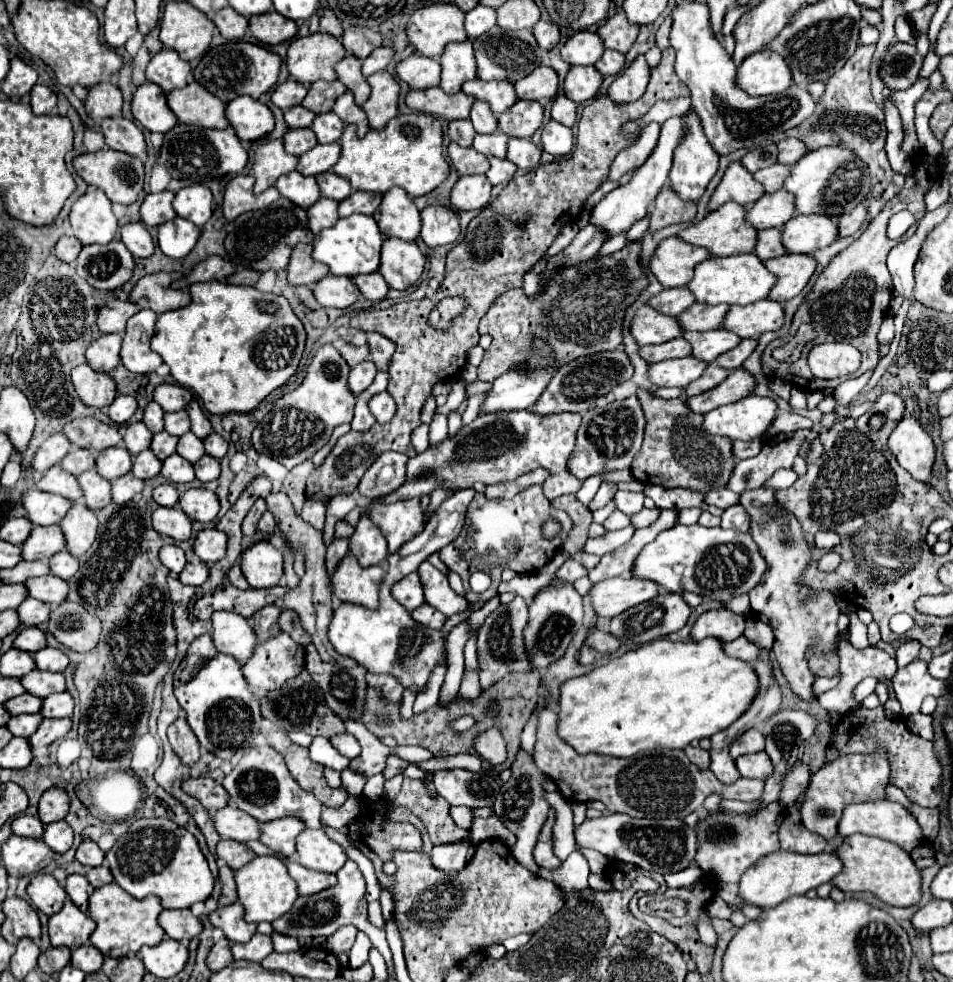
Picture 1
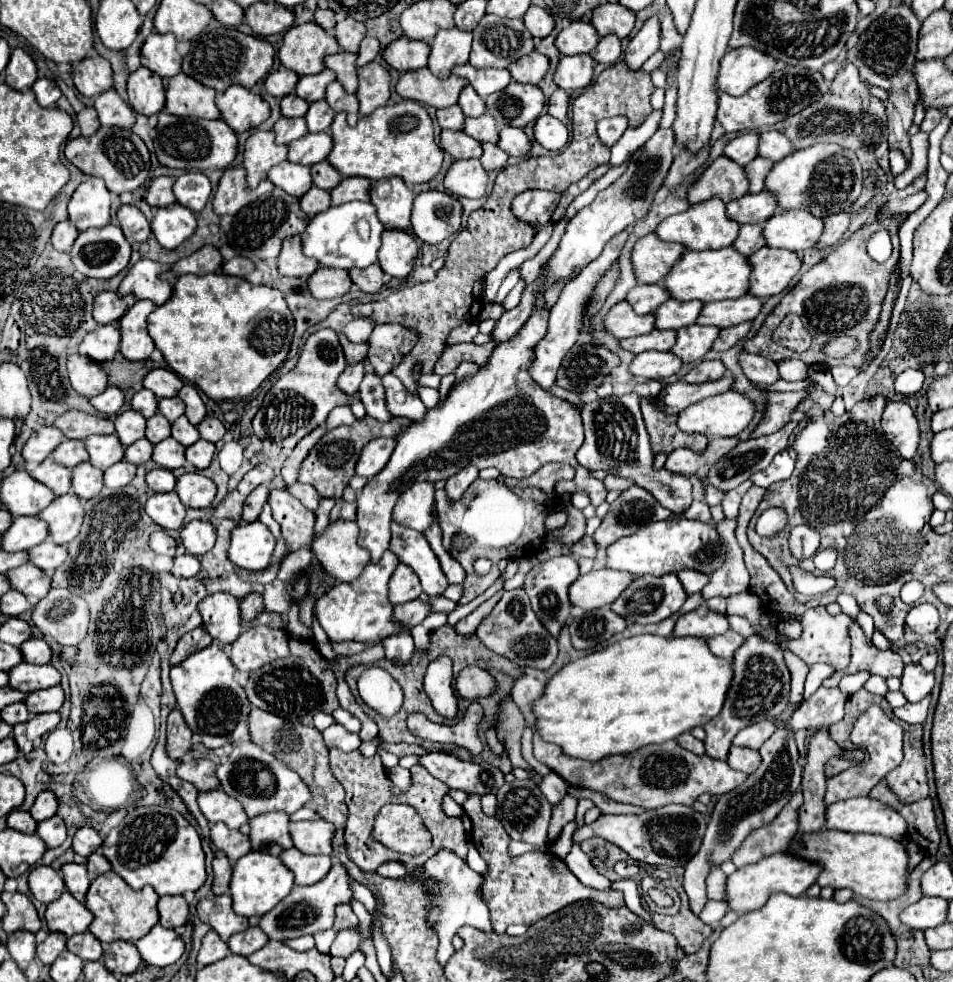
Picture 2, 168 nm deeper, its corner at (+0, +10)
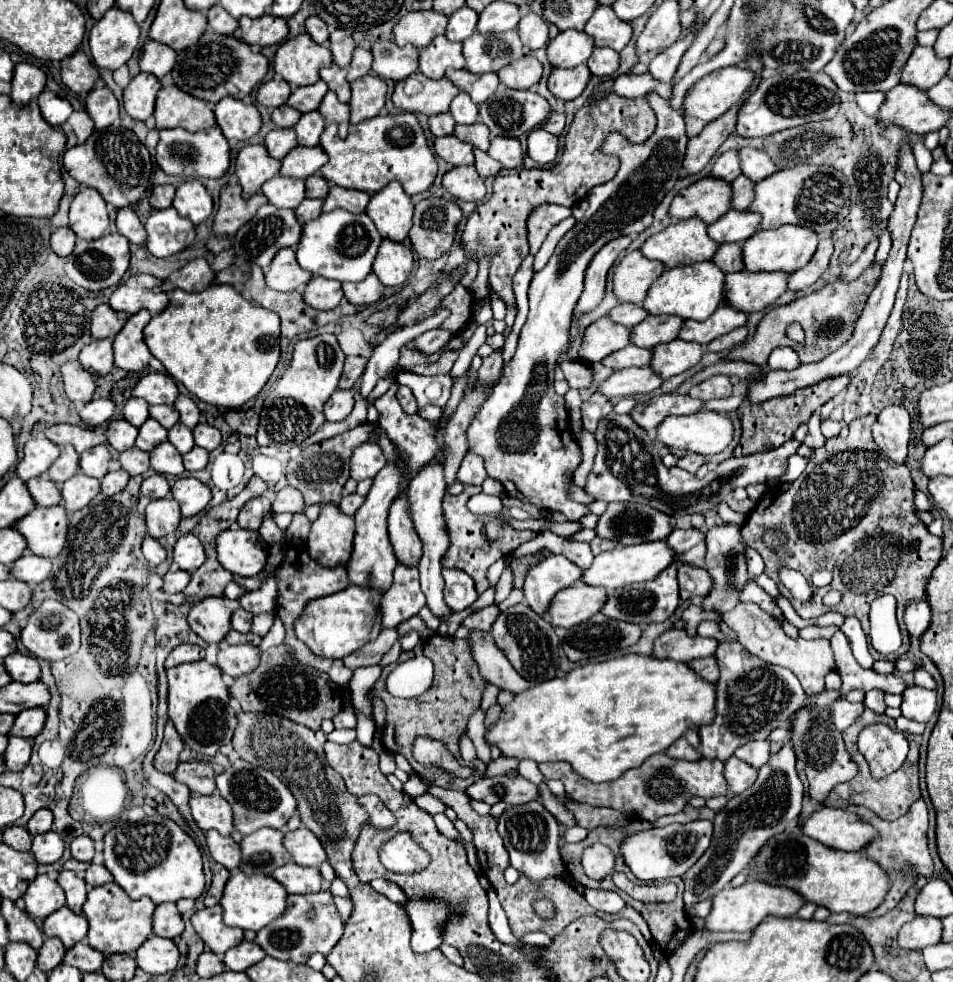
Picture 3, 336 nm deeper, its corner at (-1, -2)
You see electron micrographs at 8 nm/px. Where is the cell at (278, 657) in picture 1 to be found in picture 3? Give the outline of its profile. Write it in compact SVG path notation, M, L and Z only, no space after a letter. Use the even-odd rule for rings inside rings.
M228 645L220 647L218 653L218 667L222 673L232 677L242 677L252 673L256 665L260 663L260 649L254 645Z

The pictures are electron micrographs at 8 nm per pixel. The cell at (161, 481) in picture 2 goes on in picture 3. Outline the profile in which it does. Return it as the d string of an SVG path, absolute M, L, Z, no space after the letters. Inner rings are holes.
M152 475L142 483L142 493L150 499L164 499L170 495L170 485L162 475Z

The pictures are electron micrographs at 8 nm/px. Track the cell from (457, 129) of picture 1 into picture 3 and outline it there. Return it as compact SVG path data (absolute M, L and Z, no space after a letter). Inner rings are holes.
M442 113L442 115L434 115L430 117L430 131L434 137L446 137L454 133L454 125L456 121L452 119L450 113Z

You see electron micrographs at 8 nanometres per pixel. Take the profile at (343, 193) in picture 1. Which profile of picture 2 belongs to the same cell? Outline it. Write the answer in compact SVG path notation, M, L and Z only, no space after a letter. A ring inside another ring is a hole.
M321 161L321 163L311 165L311 179L315 187L331 191L341 181L341 175L327 161Z

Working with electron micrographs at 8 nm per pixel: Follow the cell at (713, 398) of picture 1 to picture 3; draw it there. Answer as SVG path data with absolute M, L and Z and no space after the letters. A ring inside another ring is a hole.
M670 393L670 395L660 395L660 397L650 399L644 405L642 413L638 405L632 411L632 417L642 429L656 429L656 425L660 425L660 421L664 421L668 415L692 415L700 411L702 407L704 403L700 399L692 399L690 395Z

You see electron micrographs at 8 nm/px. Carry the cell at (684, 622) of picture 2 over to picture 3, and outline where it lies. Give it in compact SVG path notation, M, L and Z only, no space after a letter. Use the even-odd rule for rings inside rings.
M670 629L660 635L654 643L654 657L674 659L674 661L692 661L696 657L714 655L718 641L710 637L690 637L684 629Z

